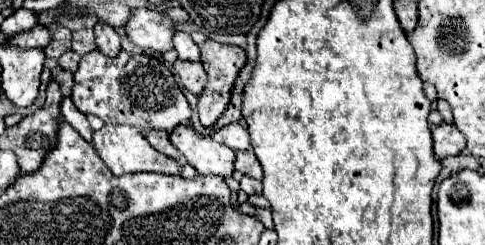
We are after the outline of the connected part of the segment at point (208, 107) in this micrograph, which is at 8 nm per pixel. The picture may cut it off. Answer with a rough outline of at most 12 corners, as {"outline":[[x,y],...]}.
{"outline":[[207,40],[201,62],[209,76],[197,112],[211,126],[225,110],[245,52]]}

